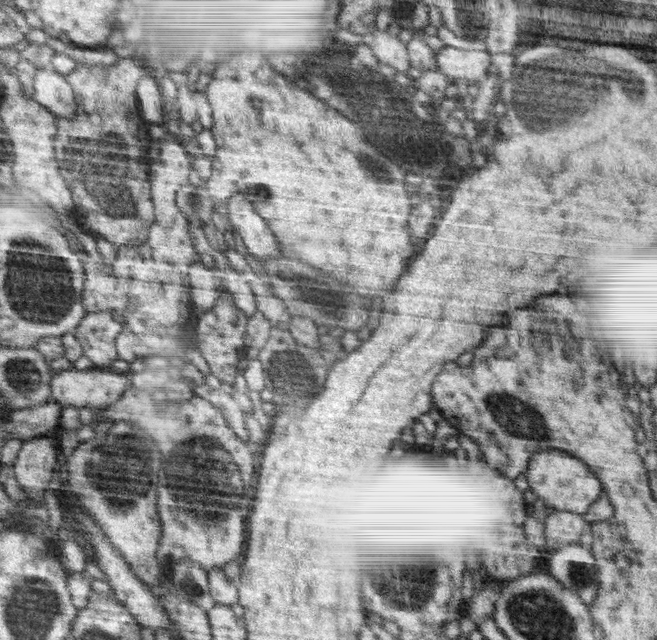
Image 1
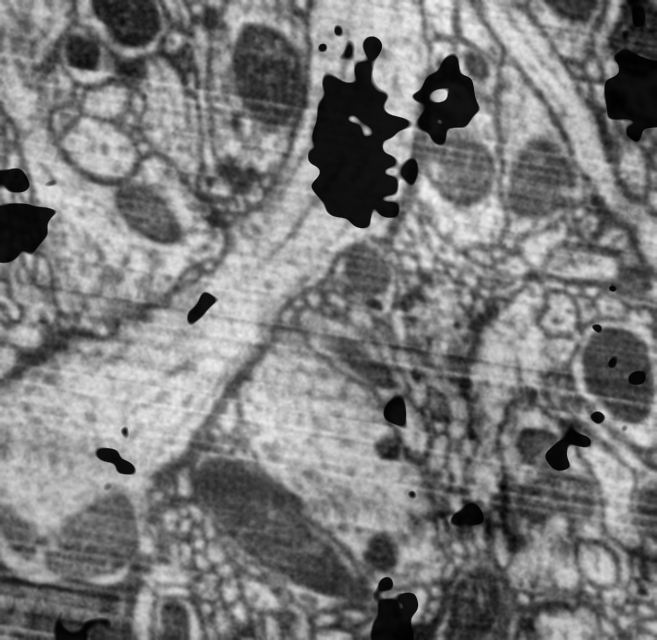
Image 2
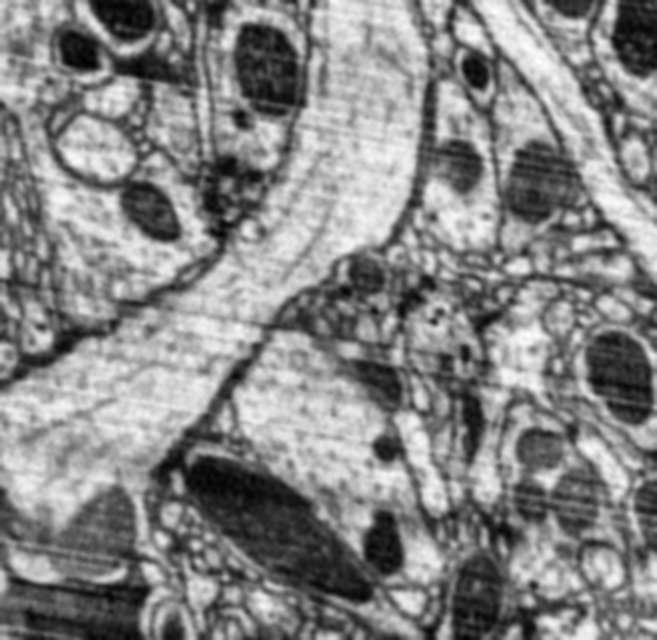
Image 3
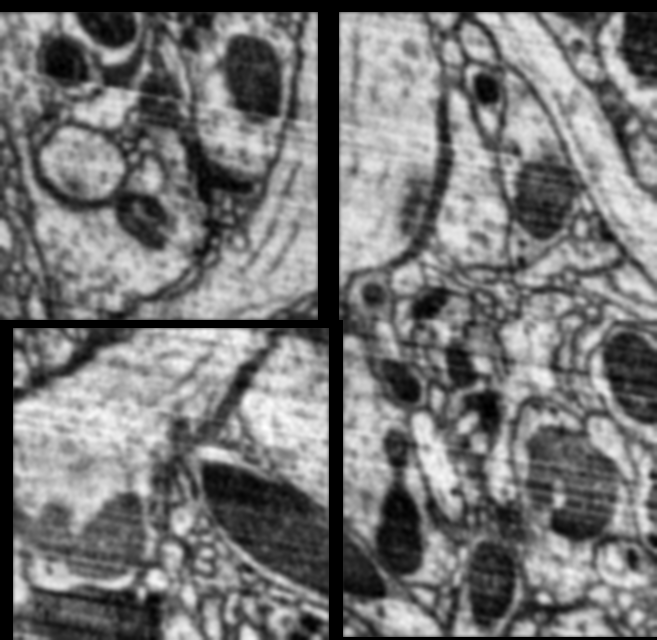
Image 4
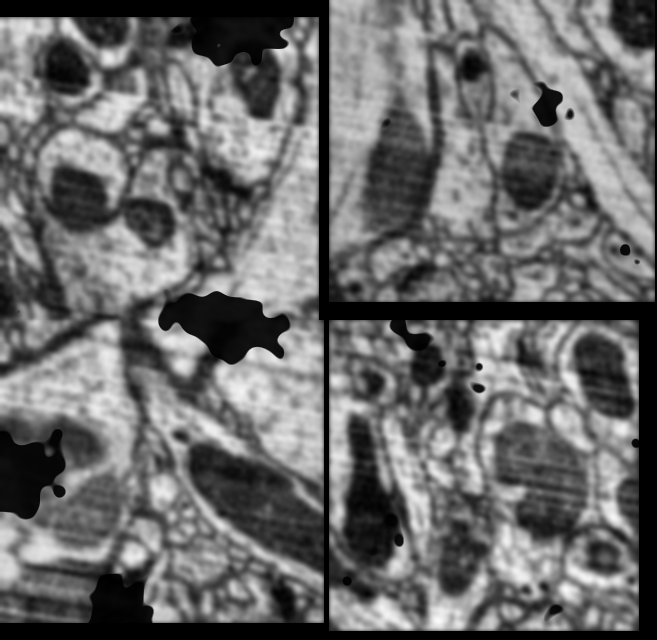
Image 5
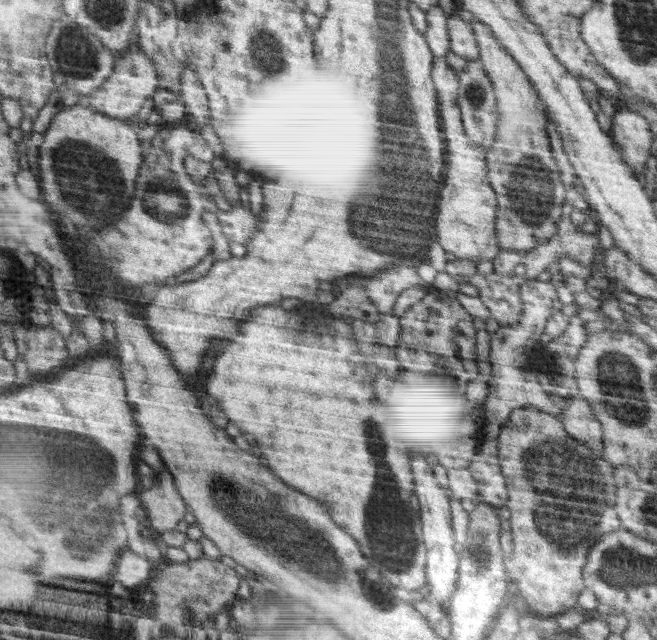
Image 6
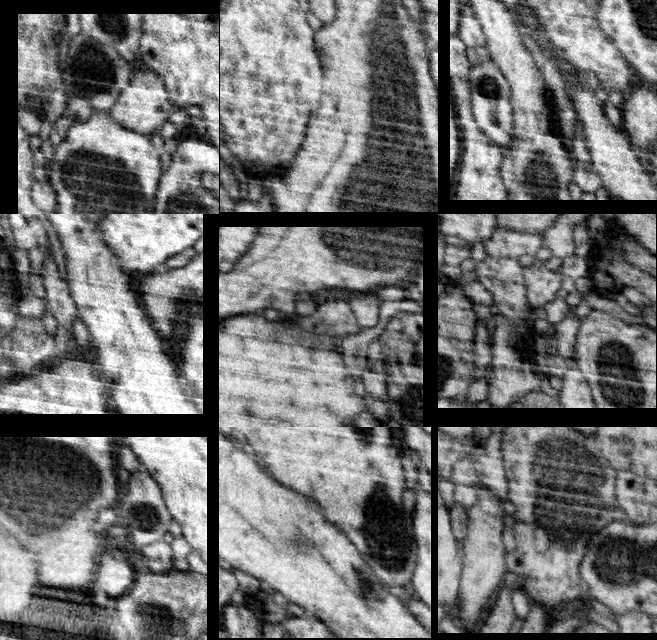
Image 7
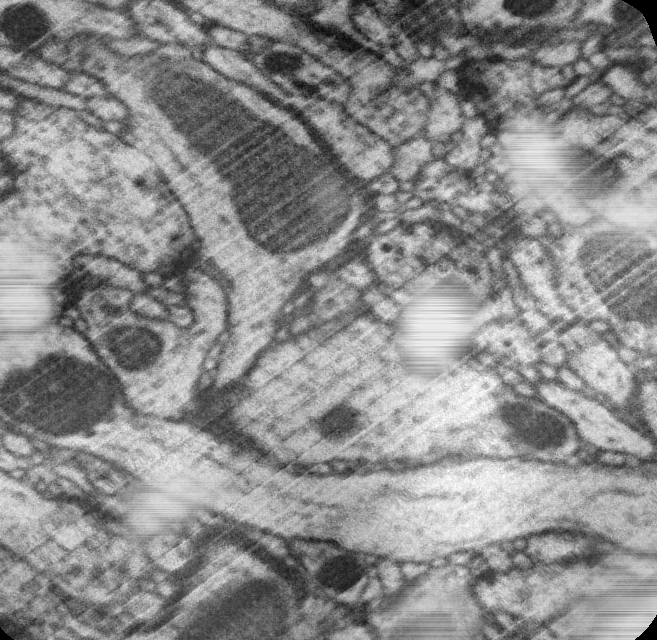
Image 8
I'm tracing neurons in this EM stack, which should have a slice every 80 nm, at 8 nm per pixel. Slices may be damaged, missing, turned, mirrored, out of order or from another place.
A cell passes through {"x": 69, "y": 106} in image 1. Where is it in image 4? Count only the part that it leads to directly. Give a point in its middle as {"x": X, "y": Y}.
{"x": 624, "y": 564}

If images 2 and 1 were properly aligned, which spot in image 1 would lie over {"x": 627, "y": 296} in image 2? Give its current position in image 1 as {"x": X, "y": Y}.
{"x": 31, "y": 356}

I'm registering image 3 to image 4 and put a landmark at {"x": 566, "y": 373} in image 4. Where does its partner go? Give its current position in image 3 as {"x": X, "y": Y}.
{"x": 552, "y": 377}

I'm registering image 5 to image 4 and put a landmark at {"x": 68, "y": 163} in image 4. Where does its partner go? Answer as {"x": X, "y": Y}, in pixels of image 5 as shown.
{"x": 69, "y": 168}

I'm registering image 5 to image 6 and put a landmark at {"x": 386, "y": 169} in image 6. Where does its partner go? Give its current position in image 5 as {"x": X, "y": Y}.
{"x": 384, "y": 150}

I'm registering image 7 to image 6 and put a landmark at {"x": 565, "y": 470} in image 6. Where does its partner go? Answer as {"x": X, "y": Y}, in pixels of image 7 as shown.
{"x": 565, "y": 463}

